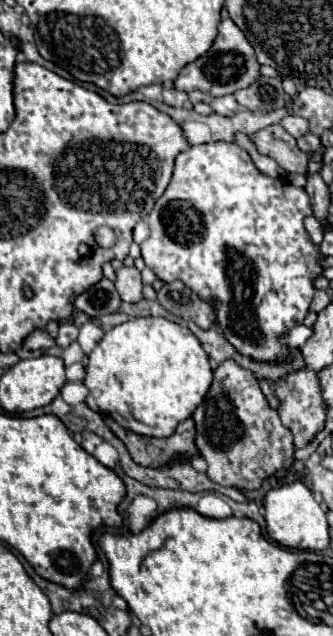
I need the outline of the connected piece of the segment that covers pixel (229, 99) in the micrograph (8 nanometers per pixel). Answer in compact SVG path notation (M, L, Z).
M224 95L224 97L216 97L212 103L212 109L214 109L214 113L218 113L218 115L224 115L224 117L232 117L238 109L240 109L240 105L236 103L236 99L234 99L234 95Z

